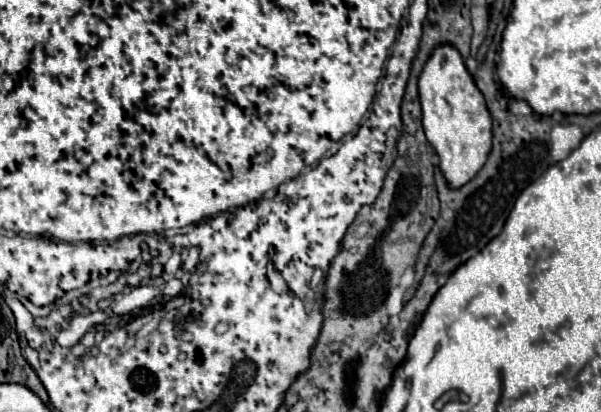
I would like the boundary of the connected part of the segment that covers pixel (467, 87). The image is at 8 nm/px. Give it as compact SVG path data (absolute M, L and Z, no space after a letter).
M450 44L434 48L418 78L418 92L426 138L440 156L440 170L444 172L448 184L452 188L460 188L478 174L490 154L492 118L486 110L478 86L474 84L474 78L470 76L456 48L450 48Z

